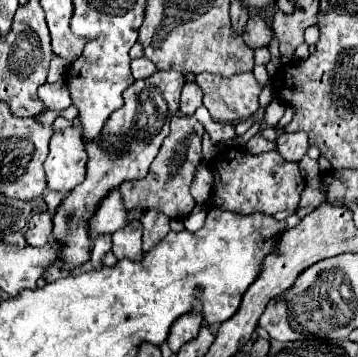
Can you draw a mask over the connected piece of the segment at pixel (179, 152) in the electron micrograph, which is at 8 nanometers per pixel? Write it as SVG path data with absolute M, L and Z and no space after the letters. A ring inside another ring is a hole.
M184 115L172 117L170 135L164 139L160 153L156 155L156 159L150 165L148 175L144 179L126 181L120 185L124 207L128 211L134 211L136 207L140 207L142 211L158 209L170 219L174 219L174 217L184 219L196 205L190 195L190 183L194 179L194 171L202 157L202 153L200 153L202 151L202 133L204 133L204 127L202 127L202 123L196 121L196 117L184 117Z

